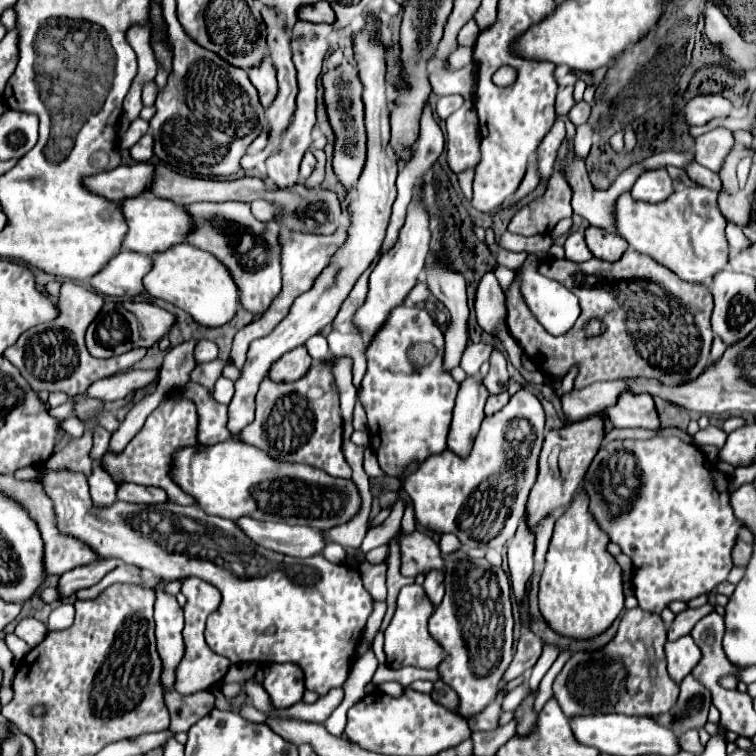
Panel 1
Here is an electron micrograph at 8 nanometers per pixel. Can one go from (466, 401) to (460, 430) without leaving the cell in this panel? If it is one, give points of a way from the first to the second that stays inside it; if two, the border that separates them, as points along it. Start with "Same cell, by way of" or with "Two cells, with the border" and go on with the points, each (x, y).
Same cell, by way of (463, 416)

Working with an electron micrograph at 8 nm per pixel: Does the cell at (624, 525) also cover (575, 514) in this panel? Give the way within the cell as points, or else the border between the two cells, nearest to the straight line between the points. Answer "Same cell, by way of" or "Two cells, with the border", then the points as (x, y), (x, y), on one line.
Two cells, with the border (579, 490), (586, 494), (589, 512), (594, 518), (594, 523), (598, 524), (598, 527), (605, 532), (606, 537), (609, 537), (610, 541)

